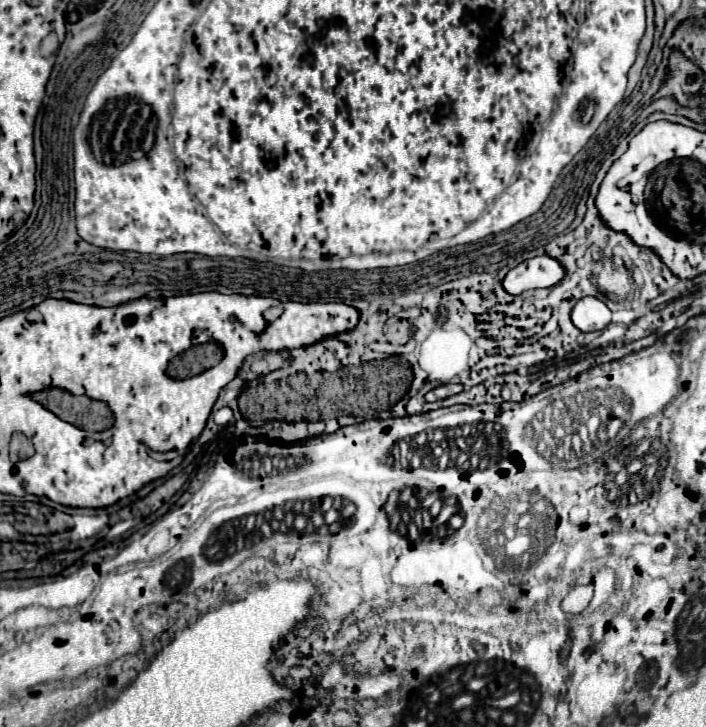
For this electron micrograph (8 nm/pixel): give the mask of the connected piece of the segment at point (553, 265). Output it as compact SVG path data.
M541 254L509 270L509 274L503 280L503 286L509 294L521 294L531 288L551 288L563 278L565 268L561 266L561 262L547 254Z

